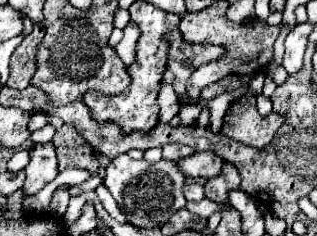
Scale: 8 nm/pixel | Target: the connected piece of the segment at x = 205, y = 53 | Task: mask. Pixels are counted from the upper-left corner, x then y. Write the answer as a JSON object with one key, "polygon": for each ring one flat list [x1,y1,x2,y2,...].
{"polygon":[[172,28,166,36,166,40,168,40,166,70,170,70,174,76,172,86,180,98,180,102,190,102,188,92,186,92,186,80,198,66,226,56,226,48,214,46,214,44,190,44,190,42,182,40,180,34,182,32,178,28]]}

